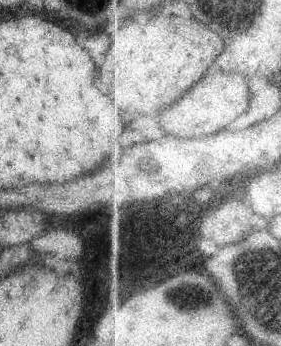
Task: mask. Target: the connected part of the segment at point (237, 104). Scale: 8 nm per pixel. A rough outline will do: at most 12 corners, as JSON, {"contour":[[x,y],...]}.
{"contour":[[209,73],[173,107],[163,129],[207,137],[251,107],[245,75]]}

